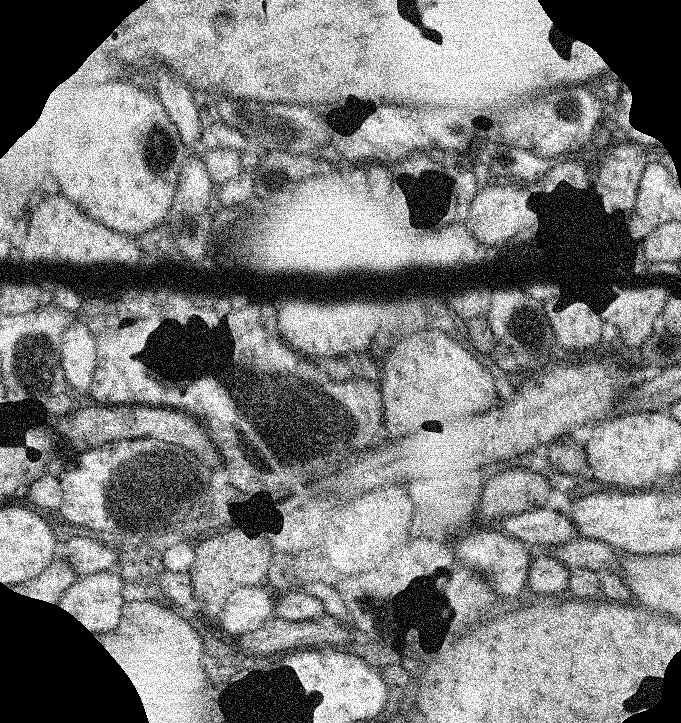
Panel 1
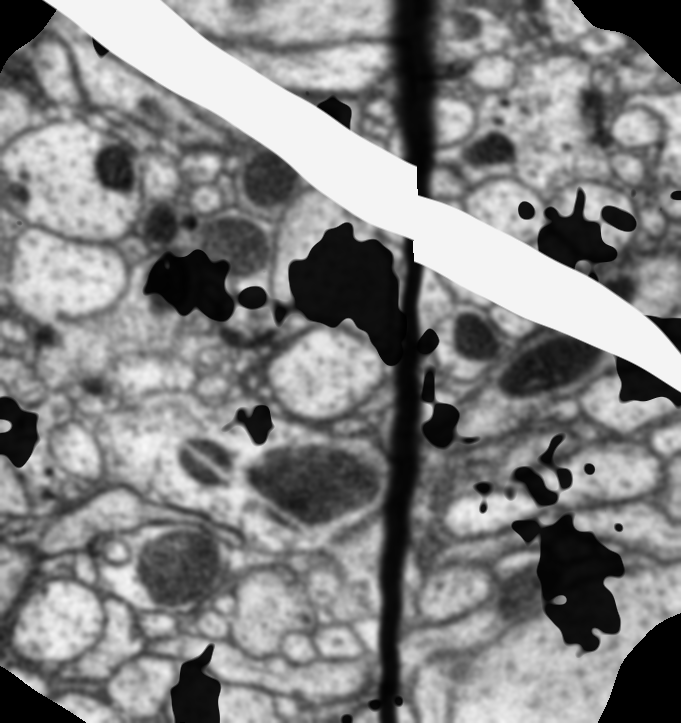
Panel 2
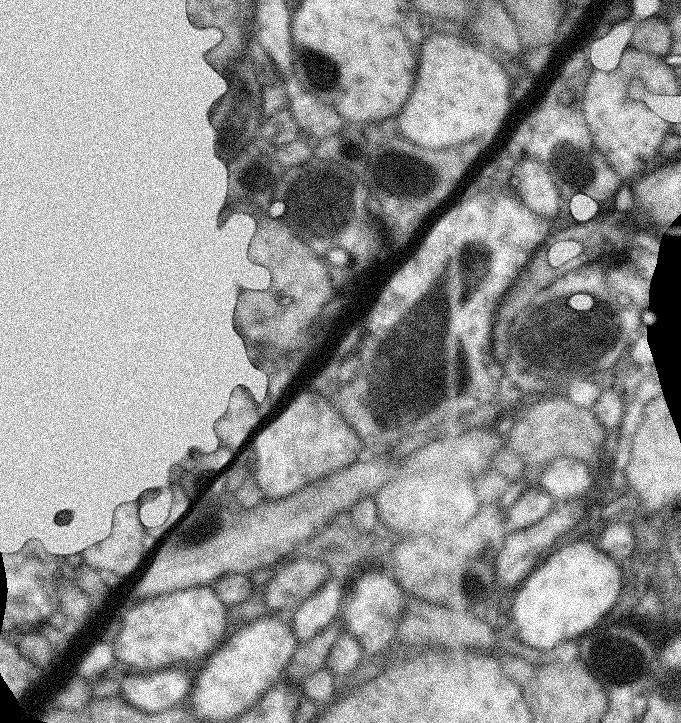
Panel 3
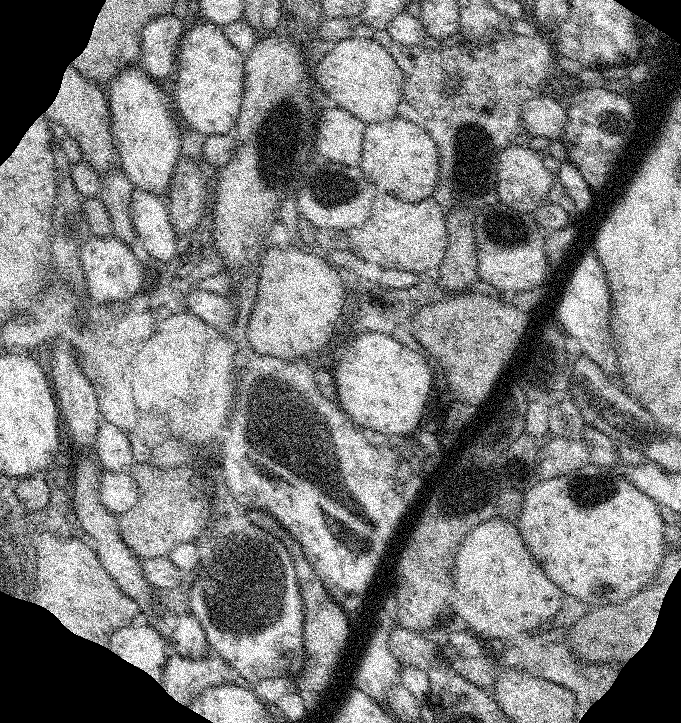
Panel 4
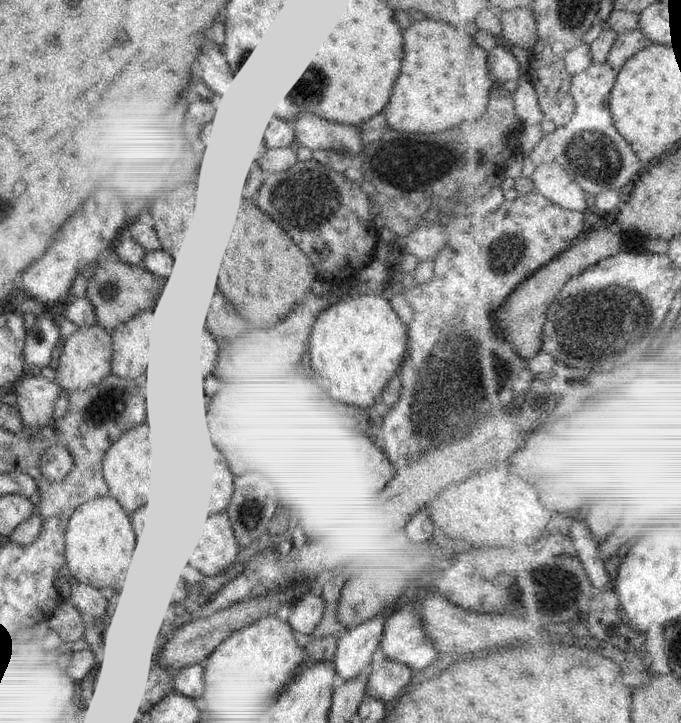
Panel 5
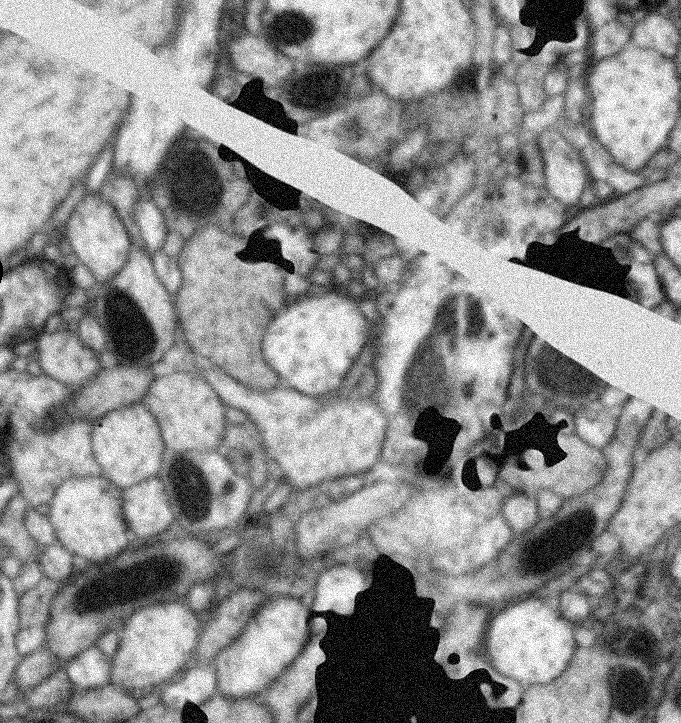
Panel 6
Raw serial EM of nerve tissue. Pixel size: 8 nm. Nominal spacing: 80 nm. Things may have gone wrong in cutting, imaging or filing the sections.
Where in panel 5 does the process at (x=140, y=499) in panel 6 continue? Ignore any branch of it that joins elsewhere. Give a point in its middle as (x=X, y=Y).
(x=210, y=548)

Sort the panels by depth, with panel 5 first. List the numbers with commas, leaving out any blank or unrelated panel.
5, 1, 3, 4, 2, 6

